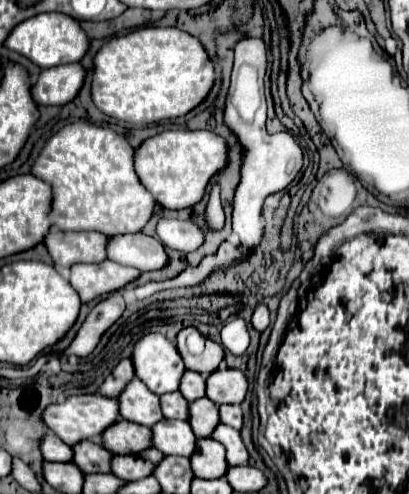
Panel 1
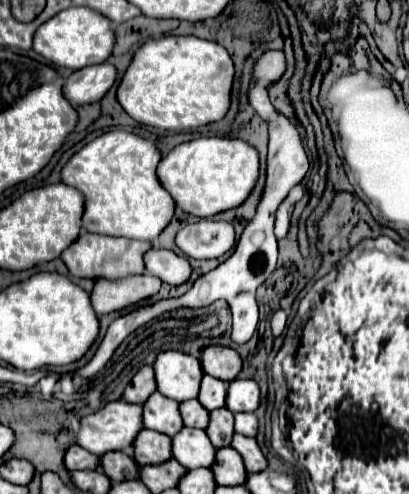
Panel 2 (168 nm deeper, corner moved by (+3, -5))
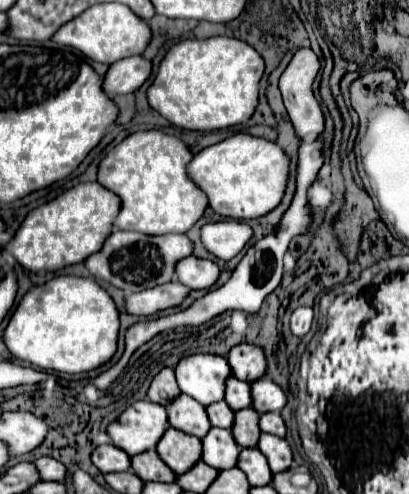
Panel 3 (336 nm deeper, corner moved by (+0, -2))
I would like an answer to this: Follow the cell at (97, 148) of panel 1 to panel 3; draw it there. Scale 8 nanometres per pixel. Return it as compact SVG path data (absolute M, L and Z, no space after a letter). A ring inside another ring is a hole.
M138 131L110 151L98 169L98 183L120 195L122 211L116 229L142 231L146 235L186 233L208 209L208 195L188 177L192 151L174 135L162 131Z

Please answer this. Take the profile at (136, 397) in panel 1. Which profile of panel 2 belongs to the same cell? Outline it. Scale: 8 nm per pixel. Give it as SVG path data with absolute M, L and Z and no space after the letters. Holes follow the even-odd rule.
M153 392L143 404L143 426L167 436L177 434L183 428L179 418L179 402L163 398L159 392Z

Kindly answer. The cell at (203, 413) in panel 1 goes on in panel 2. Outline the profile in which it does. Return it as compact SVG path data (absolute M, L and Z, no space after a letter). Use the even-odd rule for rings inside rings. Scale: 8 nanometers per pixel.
M217 408L209 412L209 426L205 428L205 434L211 438L211 444L215 448L229 446L231 434L233 434L233 414L227 408Z

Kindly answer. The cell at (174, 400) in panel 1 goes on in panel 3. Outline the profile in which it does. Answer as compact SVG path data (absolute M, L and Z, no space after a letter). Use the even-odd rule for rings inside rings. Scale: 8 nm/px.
M226 401L222 403L214 403L210 407L206 407L208 413L210 413L210 423L214 427L224 427L224 429L232 429L234 427L234 413Z

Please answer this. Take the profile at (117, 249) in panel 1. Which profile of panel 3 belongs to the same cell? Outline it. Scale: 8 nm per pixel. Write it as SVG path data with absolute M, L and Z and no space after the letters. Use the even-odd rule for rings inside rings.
M186 257L178 263L178 281L190 289L210 289L220 277L220 267L210 259Z

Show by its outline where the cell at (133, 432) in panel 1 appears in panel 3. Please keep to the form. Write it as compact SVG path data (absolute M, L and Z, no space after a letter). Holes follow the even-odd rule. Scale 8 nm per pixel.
M170 427L156 451L172 471L182 475L202 459L202 439Z

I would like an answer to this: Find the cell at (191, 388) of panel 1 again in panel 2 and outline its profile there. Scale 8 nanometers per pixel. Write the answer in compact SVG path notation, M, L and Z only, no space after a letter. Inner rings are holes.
M203 376L197 400L201 402L201 406L203 406L205 410L223 408L225 392L227 392L227 382L217 380L217 378L213 378L213 376Z

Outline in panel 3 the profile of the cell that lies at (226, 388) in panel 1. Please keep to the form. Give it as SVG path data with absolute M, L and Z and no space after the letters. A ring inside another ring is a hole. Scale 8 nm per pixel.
M262 377L252 383L252 395L254 395L254 409L258 413L268 413L268 411L282 411L284 405L288 403L286 393L282 391L280 385L276 385L272 379Z

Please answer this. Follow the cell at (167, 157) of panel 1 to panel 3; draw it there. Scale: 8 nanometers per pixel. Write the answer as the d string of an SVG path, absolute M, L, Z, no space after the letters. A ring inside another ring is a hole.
M238 133L196 153L188 171L190 177L208 193L210 207L216 213L234 219L258 219L280 205L290 175L290 157L282 147L268 139Z

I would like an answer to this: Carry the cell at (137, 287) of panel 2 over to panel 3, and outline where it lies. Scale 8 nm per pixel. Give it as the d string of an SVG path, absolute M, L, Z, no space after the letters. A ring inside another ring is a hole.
M168 283L162 287L146 289L140 293L126 295L126 307L132 315L156 315L158 311L166 311L172 307L182 305L182 301L190 295L190 287L184 287L182 283Z

